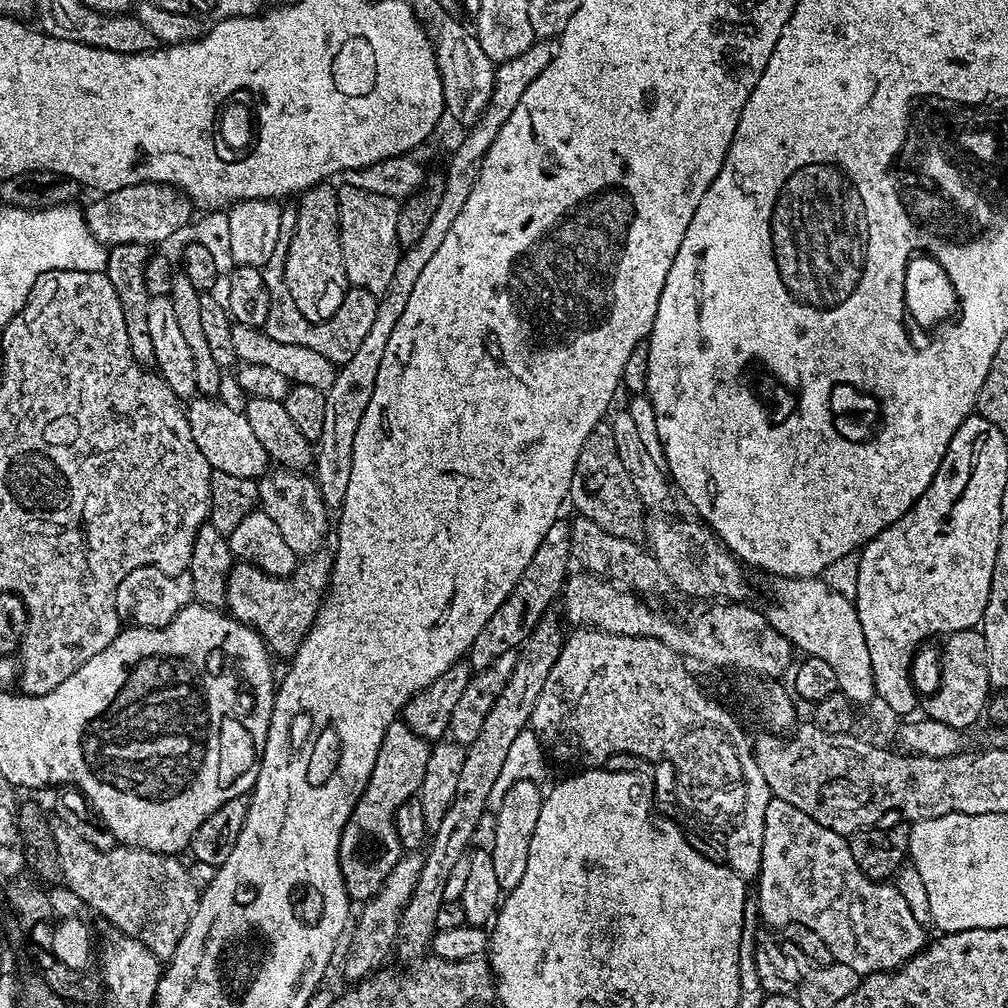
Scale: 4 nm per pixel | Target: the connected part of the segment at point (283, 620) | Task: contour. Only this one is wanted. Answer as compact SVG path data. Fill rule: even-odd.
M321 550L311 556L301 559L296 569L288 576L271 577L264 575L259 568L243 562L233 563L228 571L228 584L224 590L224 604L232 611L231 615L241 622L252 620L252 624L264 635L264 640L276 652L291 654L303 641L308 628L311 627L315 616L319 612L320 602L324 599L325 589L328 586L330 571L330 556L327 551Z

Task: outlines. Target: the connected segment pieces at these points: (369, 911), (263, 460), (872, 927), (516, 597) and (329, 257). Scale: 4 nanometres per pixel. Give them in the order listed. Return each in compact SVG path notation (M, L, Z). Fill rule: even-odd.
M405 853L388 872L380 890L363 903L360 922L354 930L351 929L350 934L353 934L353 940L350 944L350 951L347 952L347 957L344 960L344 974L350 979L350 982L359 982L375 973L385 965L384 960L389 954L392 954L396 927L400 921L401 903L406 903L413 892L419 880L423 862L424 856L421 853ZM396 899L400 901L396 903Z
M196 398L187 405L186 415L190 434L198 450L204 455L212 469L244 479L263 476L269 467L270 459L258 439L254 438L245 413L240 410L235 412L230 405L219 404L218 400L216 398Z
M775 798L770 800L765 812L765 837L762 838L756 892L754 888L754 896L760 906L760 919L765 925L773 924L776 930L784 929L790 923L810 926L810 930L825 939L835 963L850 966L850 970L861 974L891 972L920 953L926 939L925 925L914 918L899 887L892 885L891 888L890 885L870 879L861 870L845 837L814 822L810 814L802 814L802 810L798 810L798 806L790 806L790 802Z
M557 518L550 530L546 530L542 542L538 542L538 550L534 550L534 558L530 558L526 570L522 570L511 594L505 598L502 606L498 606L498 610L494 610L490 622L486 622L482 630L478 630L478 638L474 638L466 656L467 663L473 669L489 668L495 660L502 658L502 654L516 652L528 639L528 633L542 619L539 608L546 607L548 600L554 599L555 596L557 599L558 593L565 586L566 573L569 571L572 550L569 527L567 519L564 521L564 518Z
M327 183L308 189L299 197L300 209L296 212L296 229L290 232L288 257L284 267L284 281L290 297L302 316L311 324L332 319L344 301L346 277L340 249L340 223L336 205L335 187Z

